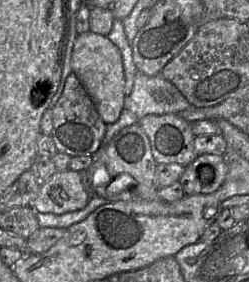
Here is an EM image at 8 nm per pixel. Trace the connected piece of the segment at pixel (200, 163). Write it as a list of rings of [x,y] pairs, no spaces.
[[[202,154],[184,168],[178,180],[186,196],[209,194],[223,184],[227,173],[222,155]]]

